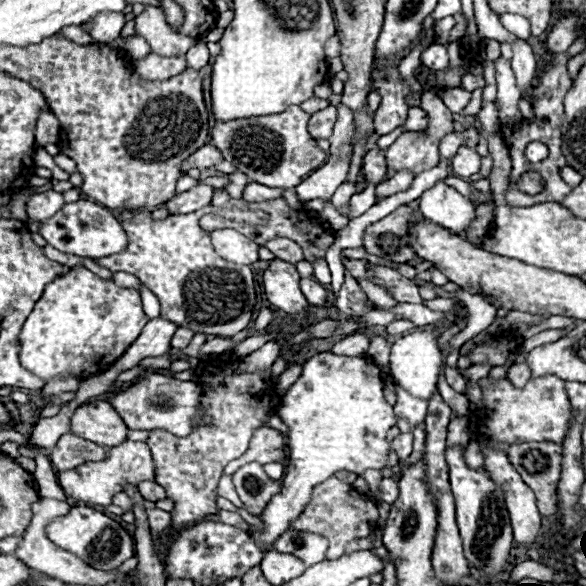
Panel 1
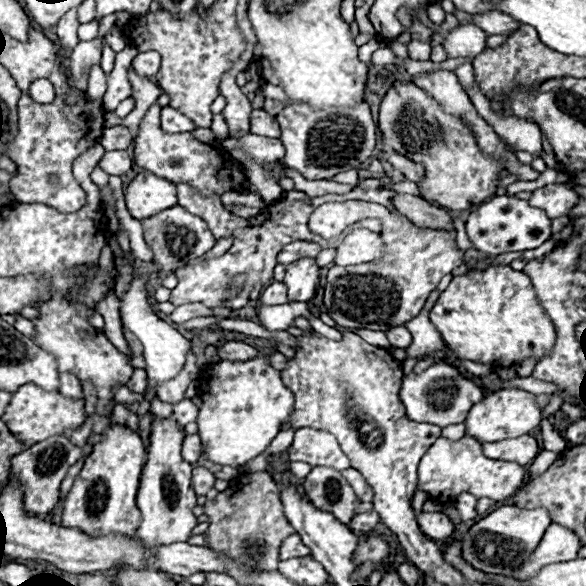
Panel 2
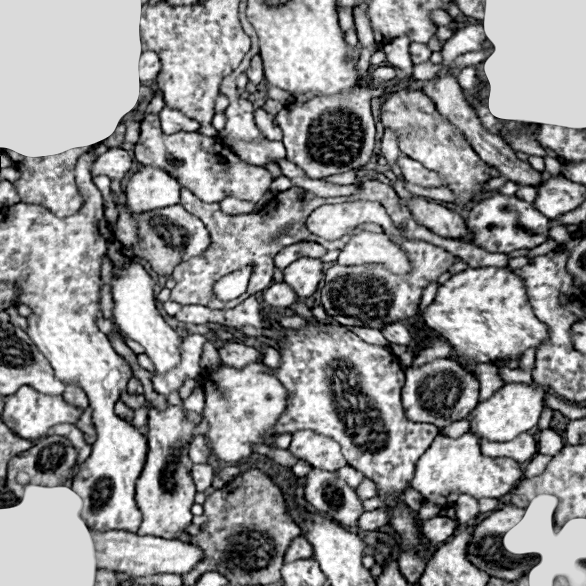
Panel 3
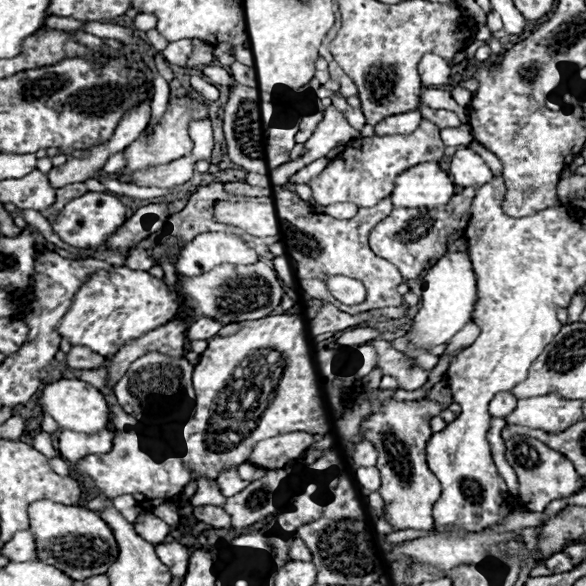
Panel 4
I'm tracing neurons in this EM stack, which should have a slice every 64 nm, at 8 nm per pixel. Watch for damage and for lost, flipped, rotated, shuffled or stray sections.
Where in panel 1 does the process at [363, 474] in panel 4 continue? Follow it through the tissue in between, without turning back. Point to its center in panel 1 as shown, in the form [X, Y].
[388, 489]

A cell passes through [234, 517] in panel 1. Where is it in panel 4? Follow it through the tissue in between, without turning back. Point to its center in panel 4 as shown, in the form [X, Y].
[213, 516]

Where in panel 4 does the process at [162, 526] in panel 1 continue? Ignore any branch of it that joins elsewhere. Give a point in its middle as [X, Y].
[154, 531]

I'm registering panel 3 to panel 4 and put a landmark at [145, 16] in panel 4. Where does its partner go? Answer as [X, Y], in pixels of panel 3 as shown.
[448, 18]

